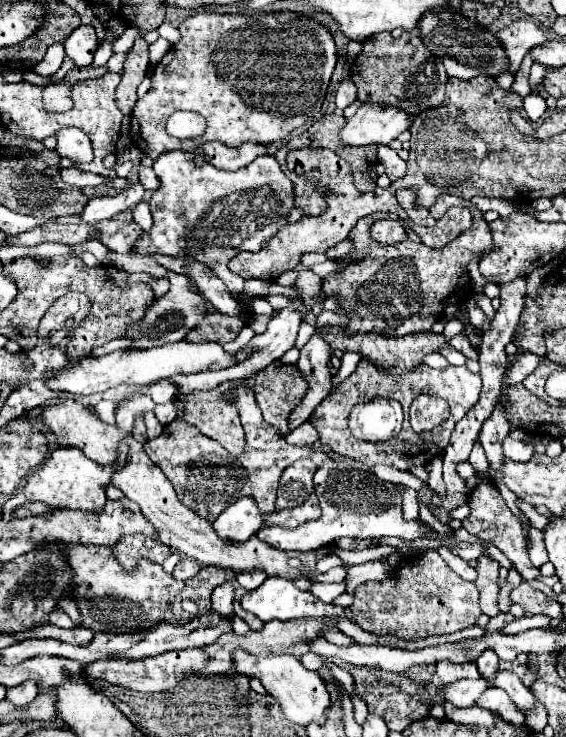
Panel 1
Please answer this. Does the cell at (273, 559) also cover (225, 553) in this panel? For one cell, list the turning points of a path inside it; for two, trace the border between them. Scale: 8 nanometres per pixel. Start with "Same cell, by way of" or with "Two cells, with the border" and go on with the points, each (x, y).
Same cell, by way of (247, 562)

